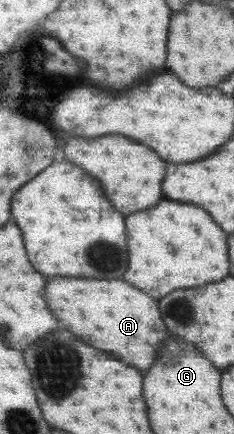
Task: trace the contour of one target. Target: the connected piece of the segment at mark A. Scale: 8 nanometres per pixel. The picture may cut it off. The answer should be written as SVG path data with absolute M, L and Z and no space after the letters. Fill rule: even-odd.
M49 278L45 282L45 302L49 302L49 310L57 314L57 320L61 322L61 328L73 330L79 338L85 338L85 342L93 342L97 350L113 352L123 362L129 362L131 366L137 366L139 370L147 370L155 360L155 350L159 348L159 342L167 338L167 328L163 324L165 314L159 314L157 300L147 296L145 292L129 286L123 280L93 280L93 278Z

